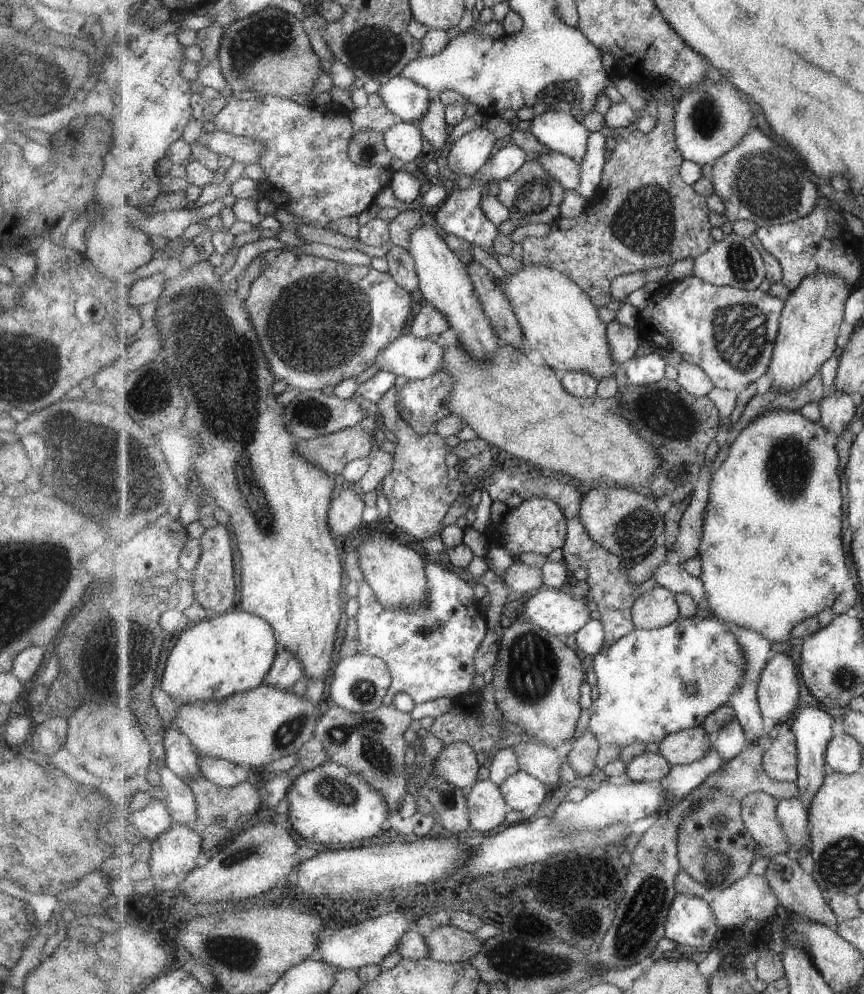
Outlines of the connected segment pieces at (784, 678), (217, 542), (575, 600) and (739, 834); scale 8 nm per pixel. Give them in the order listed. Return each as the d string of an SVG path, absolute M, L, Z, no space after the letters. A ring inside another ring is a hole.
M783 653L773 654L758 686L758 702L765 718L781 724L799 708L799 674L793 660Z
M217 524L206 530L199 542L201 543L201 559L191 579L197 603L208 613L217 615L229 613L235 604L235 598L237 598L231 529L228 526Z
M544 587L524 604L522 618L561 638L561 634L577 634L589 624L587 603L569 592Z
M713 792L693 808L693 812L681 822L677 844L682 871L709 889L733 886L750 875L751 866L757 859L758 844L743 820L742 802L725 792Z

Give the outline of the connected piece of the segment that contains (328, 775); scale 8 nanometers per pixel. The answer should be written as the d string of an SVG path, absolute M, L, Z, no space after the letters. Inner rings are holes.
M326 761L322 766L305 771L301 776L293 779L293 783L286 797L290 809L288 819L295 833L317 844L351 844L375 838L383 832L383 824L390 817L386 799L363 776L352 772L347 766L334 761Z

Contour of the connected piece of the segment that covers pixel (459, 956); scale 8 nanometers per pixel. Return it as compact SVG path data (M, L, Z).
M452 925L433 928L424 935L429 944L430 959L445 963L470 963L483 950L484 942L475 933L463 931Z

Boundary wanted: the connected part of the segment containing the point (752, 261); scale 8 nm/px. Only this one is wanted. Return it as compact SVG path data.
M735 232L716 242L709 252L695 259L694 275L718 287L733 287L744 291L756 291L766 278L766 262L755 244Z

